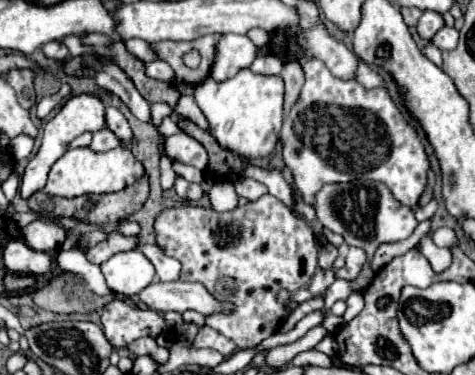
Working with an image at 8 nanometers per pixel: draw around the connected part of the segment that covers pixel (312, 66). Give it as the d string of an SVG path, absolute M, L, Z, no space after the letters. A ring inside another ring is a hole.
M310 59L304 63L306 81L300 89L298 101L292 105L284 119L280 141L284 165L292 171L294 189L302 195L304 203L314 205L316 191L326 183L348 183L356 179L382 181L390 187L392 195L408 205L416 207L418 199L426 187L426 173L430 169L424 145L412 125L406 123L400 107L392 101L386 89L364 89L358 81L342 81L334 77L320 59Z

